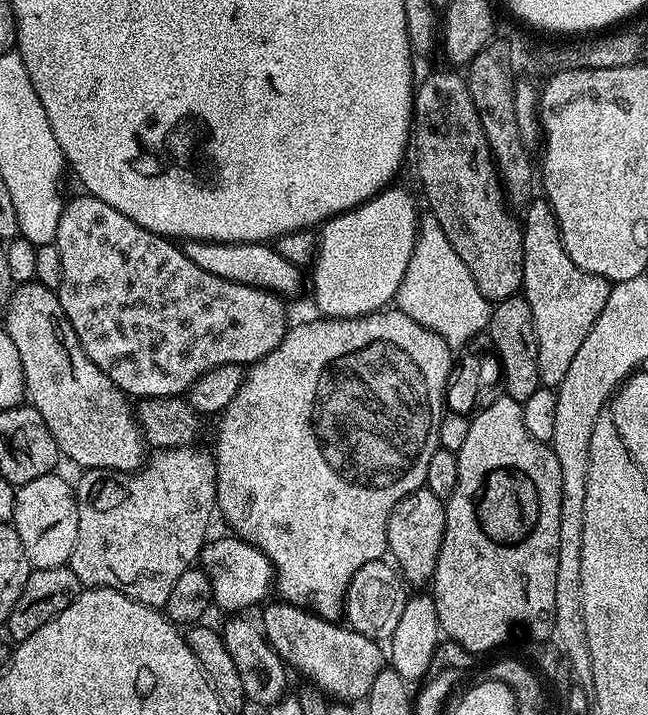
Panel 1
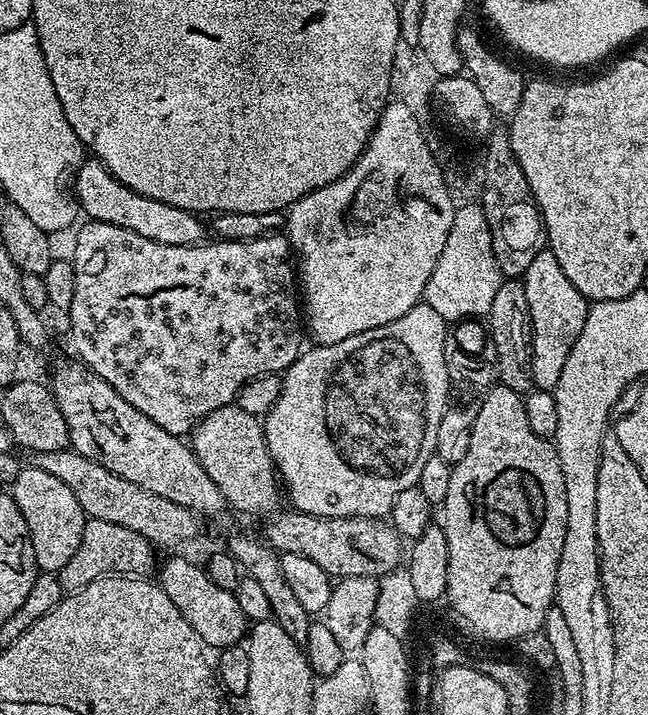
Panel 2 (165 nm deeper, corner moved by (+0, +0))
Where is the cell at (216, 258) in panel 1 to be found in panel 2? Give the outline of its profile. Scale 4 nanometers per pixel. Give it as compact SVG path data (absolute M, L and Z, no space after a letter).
M88 158L75 169L76 196L75 203L79 211L84 212L89 221L97 220L114 226L122 226L126 230L134 230L134 234L142 234L142 238L150 238L150 242L162 242L162 246L194 246L201 243L206 236L206 224L199 215L181 208L170 206L166 202L158 202L154 198L146 198L134 190L130 190L122 182L118 182L95 158Z

